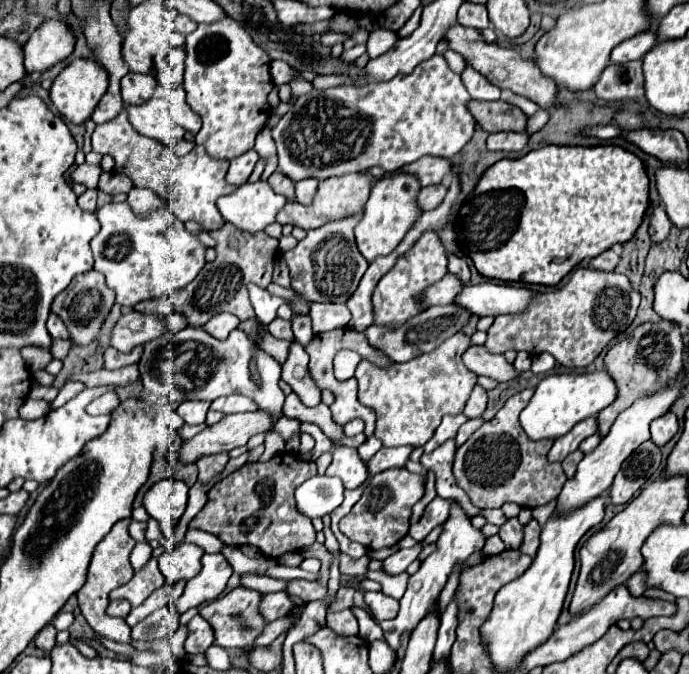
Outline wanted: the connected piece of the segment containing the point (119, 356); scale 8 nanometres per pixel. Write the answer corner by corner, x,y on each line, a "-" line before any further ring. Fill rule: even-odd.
108,347
104,351
104,367
106,369
120,369
120,367
126,367
126,365
134,365
140,361
142,357
142,347
136,347
132,353
120,353
118,349
114,347

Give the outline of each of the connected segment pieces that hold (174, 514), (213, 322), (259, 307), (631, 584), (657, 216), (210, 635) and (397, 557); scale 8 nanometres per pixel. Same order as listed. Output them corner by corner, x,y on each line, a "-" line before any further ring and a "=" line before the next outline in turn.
162,479
154,483
144,495
144,509
156,521
160,521
166,537
174,535
174,529
186,509
188,485
180,479
=
218,313
214,317
210,317
210,321
204,325
204,329
212,335
212,337
218,337
218,339
226,339
228,333
232,329
238,327
238,317
232,315
232,313
=
256,285
250,289
250,297
252,297
254,311
256,311
256,319
262,325
270,325
270,321
276,317
276,309
284,303
284,299
274,297
266,289
260,289
=
642,569
638,573
634,573
630,579
628,579
628,589
634,593
634,595
642,595
646,591
646,579
648,579
648,573
=
658,207
654,211
654,215
650,217
650,239
652,239
652,243
664,241
670,235
670,229
672,229
672,221
668,219
666,211
662,207
=
196,615
188,623
188,629
190,629
190,633
186,639
186,651
190,655
204,653
214,643
214,629
210,627
210,623
202,615
=
422,541
420,543
416,543
414,547
410,547
410,549
400,549
400,551
396,551
394,555
390,555
388,559
384,559
384,571
388,571
388,573
392,573
392,575
396,575
396,573
400,573
400,571
406,571
406,567
420,555
420,551
422,551

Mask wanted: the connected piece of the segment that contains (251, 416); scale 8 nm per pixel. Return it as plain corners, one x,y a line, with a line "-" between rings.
264,409
246,411
246,413
234,413
226,415
220,423
206,427
196,437
182,443
178,449
178,457
184,463
192,463
202,455
232,451
232,447
246,445
252,435
266,433
270,425
274,423
274,417
270,413
264,413

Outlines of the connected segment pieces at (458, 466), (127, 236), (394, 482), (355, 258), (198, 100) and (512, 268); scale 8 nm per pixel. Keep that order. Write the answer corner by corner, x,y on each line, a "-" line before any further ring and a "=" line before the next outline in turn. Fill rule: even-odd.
524,389
512,395
504,407
484,423
472,437
456,449
454,461
454,477
456,483
468,493
472,505
484,509
502,507
506,501
514,501
520,507
536,507
546,505
558,497
560,485
564,485
566,477
560,463
548,463
546,455
552,447
552,439
548,441
532,441
524,433
518,423
520,411
528,405
534,389
=
124,201
100,207
96,217
100,221
100,233
92,239
94,269
106,277
120,305
134,307
140,301
182,289
206,263
206,247
184,229
184,223
178,221
170,209
152,211
148,217
138,219
=
388,469
372,477
370,485
364,489
360,501
352,507
352,511
340,521
340,531
368,549
382,549
396,545
406,533
410,525
410,513
416,501
424,495
424,481
420,475
410,473
408,469
=
360,213
348,219
330,221
318,229
310,229
306,239
302,239
294,249
282,253
292,279
292,289
300,295
300,301
292,305
298,313
308,313
308,301
324,301
324,303
344,303
360,283
364,271
368,269
368,261
356,247
354,227
360,221
=
224,19
216,23
200,23
194,33
186,37
186,71
184,71
184,89
188,105
202,117
202,129
196,133
196,145
202,145
218,159
234,159
254,147
258,131
266,125
270,115
270,105
266,101
274,83
270,77
270,57
260,49
250,33
236,23
234,19
=
546,145
540,149
530,151
528,155
520,159
502,159
484,177
480,177
476,189
466,197
460,217
456,221
456,233
458,233
458,243
462,251
472,257
476,269
480,275
490,277
490,279
500,279
500,281
524,281
532,285
556,285
562,277
566,277
570,271
576,269
578,263
586,259
594,259
600,253
608,251
616,243
626,243
630,241
636,231
640,229
644,215
650,207
650,179
646,175
646,165
640,157
630,153
628,149
622,149
618,145
594,145
594,147
582,147
582,145

